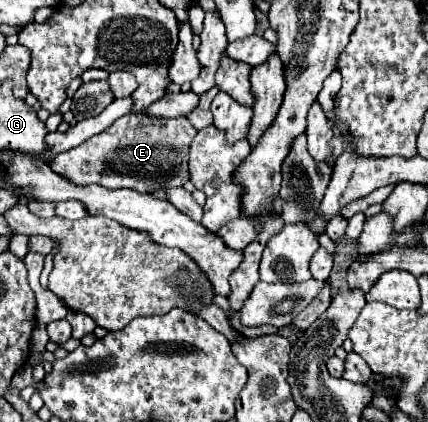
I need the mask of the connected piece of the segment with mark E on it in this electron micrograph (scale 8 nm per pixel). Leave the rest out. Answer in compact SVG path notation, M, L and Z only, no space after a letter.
M131 113L83 145L53 157L51 169L75 185L97 183L107 189L127 187L139 193L161 193L189 181L189 145L195 133L197 129L185 117L155 119Z

